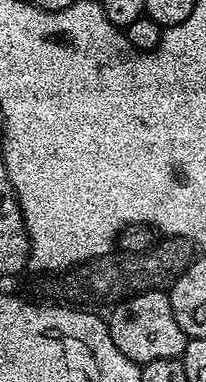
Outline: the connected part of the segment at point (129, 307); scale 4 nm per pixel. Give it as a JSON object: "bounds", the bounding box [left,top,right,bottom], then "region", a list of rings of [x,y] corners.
{"bounds":[108,290,188,364],"region":[[[149,290],[143,294],[132,294],[117,303],[108,314],[108,325],[112,341],[128,360],[145,364],[152,360],[181,359],[188,341],[184,328],[176,324],[176,312],[172,312],[170,296],[166,290]]]}

